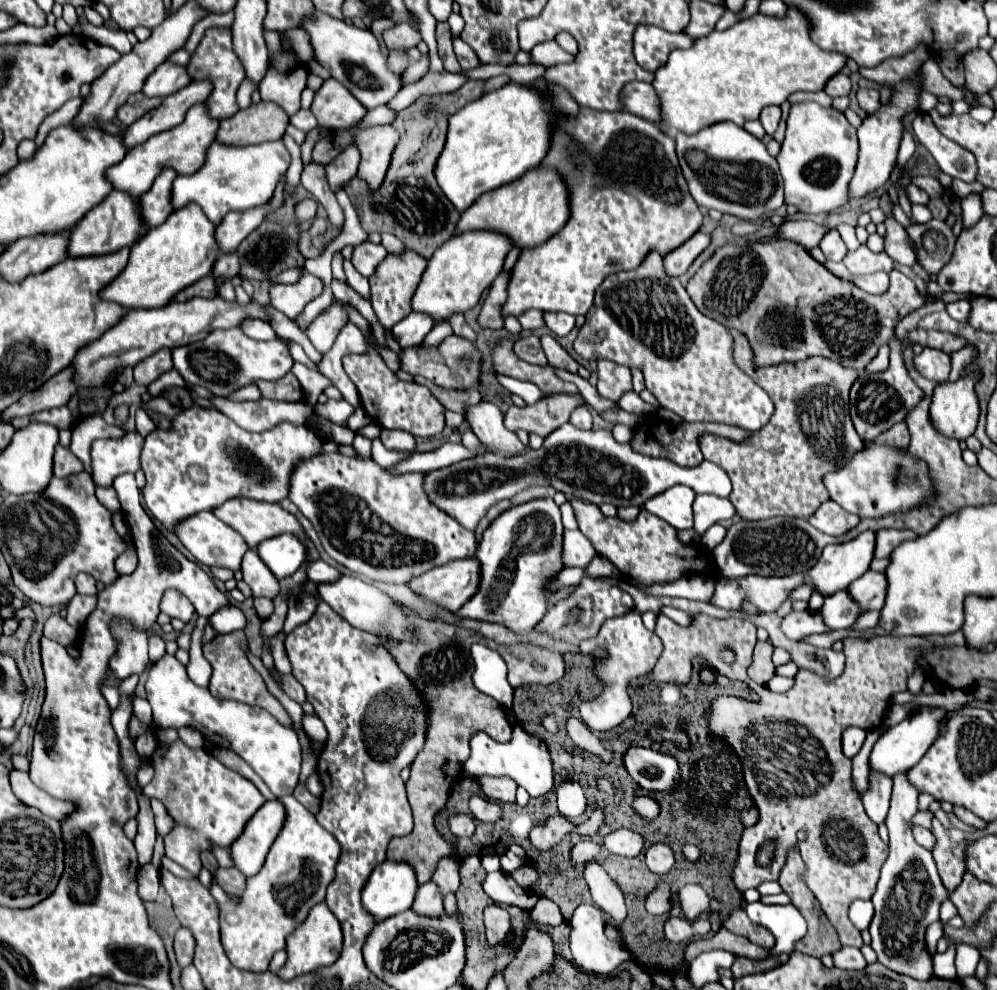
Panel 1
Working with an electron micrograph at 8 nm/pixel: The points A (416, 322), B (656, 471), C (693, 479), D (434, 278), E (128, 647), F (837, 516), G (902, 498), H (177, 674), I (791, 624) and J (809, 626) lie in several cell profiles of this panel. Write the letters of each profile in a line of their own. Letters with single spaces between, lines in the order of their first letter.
A
B C
D
E
F
G
H
I J

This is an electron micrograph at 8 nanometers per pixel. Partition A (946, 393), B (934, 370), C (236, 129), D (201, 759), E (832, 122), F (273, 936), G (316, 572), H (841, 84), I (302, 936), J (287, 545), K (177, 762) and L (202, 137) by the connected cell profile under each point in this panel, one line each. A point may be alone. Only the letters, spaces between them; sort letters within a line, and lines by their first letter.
A
B
C
D K
E
F
G
H
I
J
L

